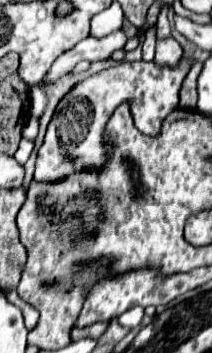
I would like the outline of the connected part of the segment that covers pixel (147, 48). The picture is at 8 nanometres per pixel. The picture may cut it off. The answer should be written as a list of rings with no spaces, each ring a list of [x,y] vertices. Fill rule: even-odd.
[[[155,26],[148,29],[144,34],[144,41],[142,42],[142,60],[145,62],[153,61],[156,48]]]

